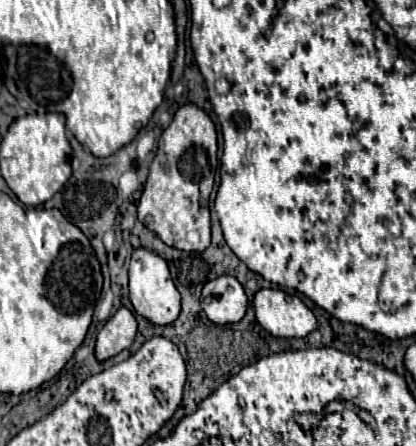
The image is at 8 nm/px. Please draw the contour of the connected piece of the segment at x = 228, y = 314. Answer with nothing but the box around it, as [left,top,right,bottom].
[200,274,248,324]

